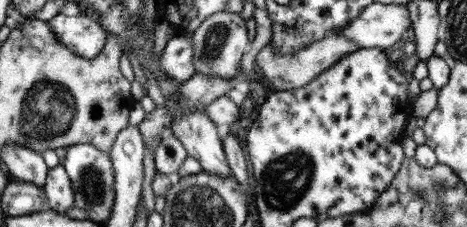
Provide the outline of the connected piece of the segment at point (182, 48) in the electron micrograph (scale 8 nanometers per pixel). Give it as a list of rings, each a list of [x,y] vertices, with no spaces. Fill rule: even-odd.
[[[173,35],[162,51],[161,61],[169,77],[177,84],[183,85],[192,79],[198,72],[194,66],[193,35]]]

